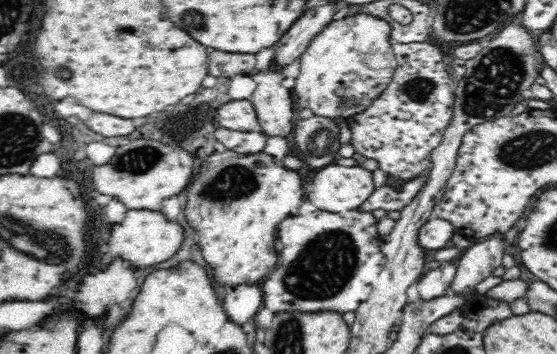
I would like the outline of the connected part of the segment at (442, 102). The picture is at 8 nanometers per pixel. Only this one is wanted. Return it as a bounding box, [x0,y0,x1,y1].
[345,42,455,182]

